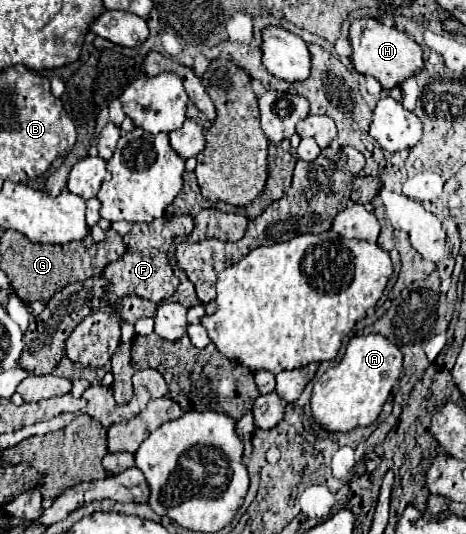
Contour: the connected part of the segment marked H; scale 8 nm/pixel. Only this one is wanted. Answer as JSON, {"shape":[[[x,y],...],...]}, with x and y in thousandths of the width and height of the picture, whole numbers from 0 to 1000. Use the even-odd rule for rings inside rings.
{"shape":[[[766,36],[749,54],[749,73],[758,88],[753,114],[762,129],[779,140],[800,140],[822,167],[856,163],[869,148],[908,129],[903,88],[878,66],[852,58],[848,51],[830,51],[809,36]]]}

